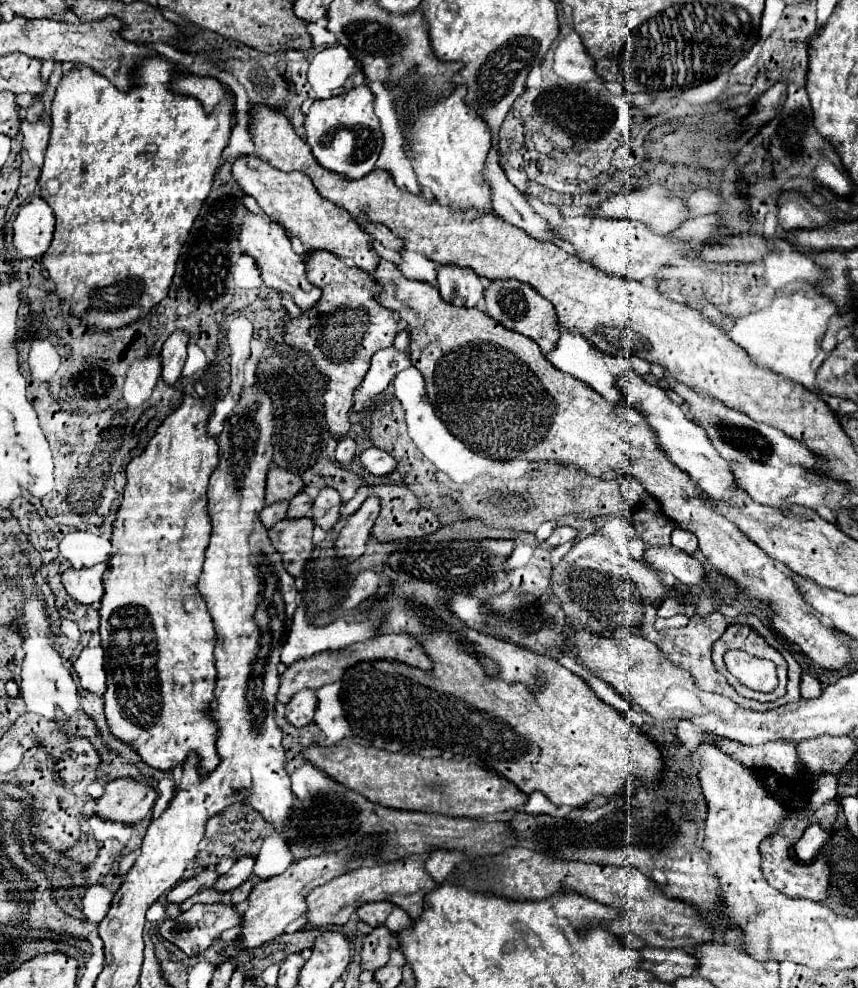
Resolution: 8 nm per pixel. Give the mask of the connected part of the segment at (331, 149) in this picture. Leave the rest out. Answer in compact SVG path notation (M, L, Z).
M369 85L353 87L341 95L329 99L317 99L305 117L305 141L311 145L317 161L329 171L337 171L349 179L359 179L367 175L379 157L383 135L379 129L379 119L373 111L375 95Z

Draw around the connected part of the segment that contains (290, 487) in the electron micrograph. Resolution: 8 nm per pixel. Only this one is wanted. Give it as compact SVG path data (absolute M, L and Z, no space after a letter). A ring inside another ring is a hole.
M273 467L267 473L267 505L277 499L293 499L305 487L303 479L297 473L285 471L281 467Z

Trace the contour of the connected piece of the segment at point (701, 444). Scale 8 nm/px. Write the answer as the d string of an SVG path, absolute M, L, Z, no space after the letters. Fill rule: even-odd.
M629 369L625 375L619 377L619 387L625 393L625 397L631 403L637 403L643 413L647 415L647 423L655 429L657 437L659 437L659 445L665 449L665 453L669 455L669 459L683 471L689 473L689 477L713 499L733 499L733 495L737 495L739 491L743 491L729 467L729 463L725 459L721 459L721 455L715 451L715 447L711 445L709 437L705 435L705 429L699 427L697 423L693 423L691 419L687 419L687 415L683 413L683 409L679 405L675 405L667 393L657 387L657 385L649 385L643 381L641 375L637 375L633 369Z

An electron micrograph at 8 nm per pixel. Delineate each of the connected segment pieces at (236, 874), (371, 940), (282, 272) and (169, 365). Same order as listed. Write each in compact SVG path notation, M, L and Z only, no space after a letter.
M245 855L241 857L225 875L221 875L215 883L215 889L219 891L231 891L239 885L243 885L249 877L251 877L251 871L255 867L255 857L253 855Z
M381 927L379 931L373 931L363 941L361 951L361 967L377 971L389 963L389 955L395 947L395 933L391 933L387 927Z
M247 211L247 215L243 217L243 223L239 227L239 233L237 233L237 241L241 245L241 251L251 255L257 261L257 265L261 269L261 279L267 287L271 287L275 291L287 291L301 311L305 311L307 307L313 307L313 303L317 303L317 299L321 297L321 289L313 287L307 281L303 257L291 249L287 231L279 223L267 221L263 215Z
M175 331L161 349L161 377L167 385L175 385L187 359L187 333Z

